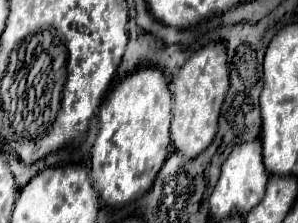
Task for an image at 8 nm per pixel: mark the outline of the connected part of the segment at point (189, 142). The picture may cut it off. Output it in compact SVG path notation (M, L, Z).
M208 43L198 49L170 83L172 101L174 101L174 117L172 117L172 145L180 151L186 159L192 159L202 149L206 149L218 129L220 107L224 95L228 91L228 55L224 43Z

